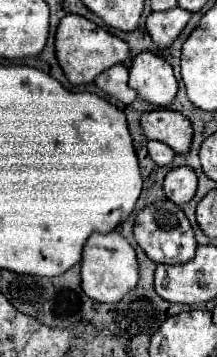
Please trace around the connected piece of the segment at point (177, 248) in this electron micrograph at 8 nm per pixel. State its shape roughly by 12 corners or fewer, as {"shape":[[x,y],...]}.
{"shape":[[169,199],[141,209],[133,235],[155,263],[195,255],[189,219]]}

